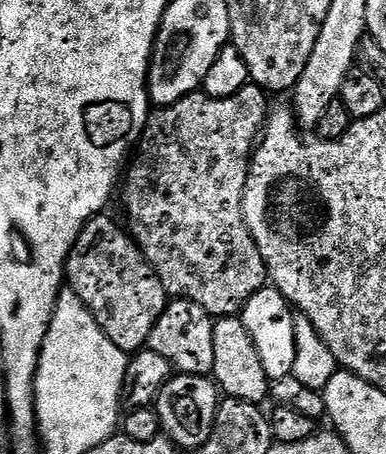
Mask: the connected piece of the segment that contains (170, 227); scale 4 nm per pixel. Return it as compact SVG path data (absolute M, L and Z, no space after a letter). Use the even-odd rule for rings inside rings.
M249 82L244 89L240 89L240 93L236 93L232 97L213 99L212 96L205 93L195 93L185 95L183 99L167 107L151 110L150 116L146 118L146 127L142 131L142 138L136 144L136 154L133 156L133 159L135 158L134 164L132 164L132 159L128 167L128 174L124 179L124 187L126 183L126 211L130 214L128 230L133 235L135 243L142 248L142 255L152 265L156 277L160 277L167 296L196 301L196 305L200 305L209 315L215 317L237 316L248 300L259 290L265 288L268 283L266 262L264 257L260 257L260 249L256 249L256 241L242 216L244 189L248 181L252 156L268 118L266 99L268 99L267 92L263 91L258 84Z

